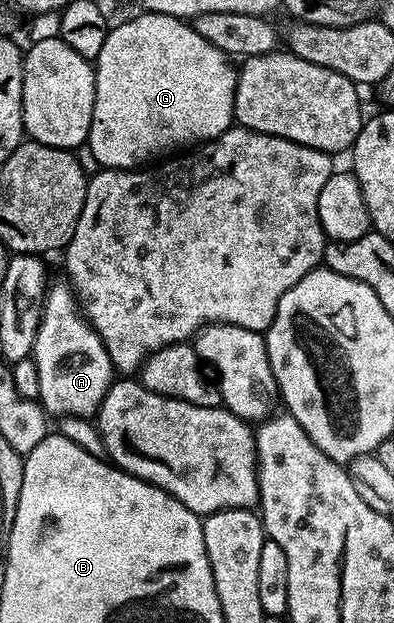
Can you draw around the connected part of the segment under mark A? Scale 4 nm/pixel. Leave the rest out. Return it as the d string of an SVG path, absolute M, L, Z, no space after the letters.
M53 281L46 291L30 357L37 366L41 389L38 401L49 415L88 418L99 411L100 401L112 387L114 367L104 341L81 313L67 281Z

